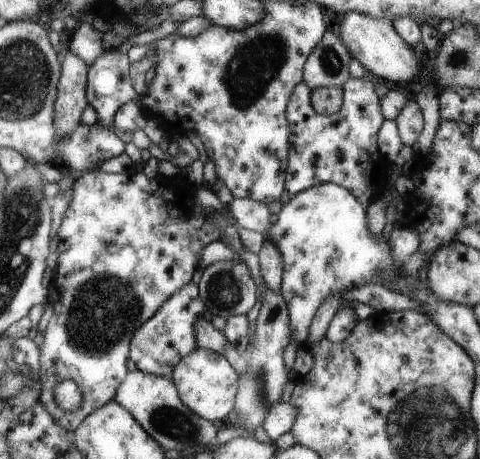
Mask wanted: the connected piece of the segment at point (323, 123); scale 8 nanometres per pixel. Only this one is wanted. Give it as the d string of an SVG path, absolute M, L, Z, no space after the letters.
M348 77L341 85L342 103L336 113L329 116L318 115L309 104L310 87L303 81L297 84L285 108L285 117L290 132L288 133L289 151L286 163L285 189L295 195L315 184L331 182L348 190L360 203L367 203L371 199L381 197L386 189L385 160L377 147L376 135L380 125L384 123L384 116L379 113L380 99L373 93L373 85L365 78Z

